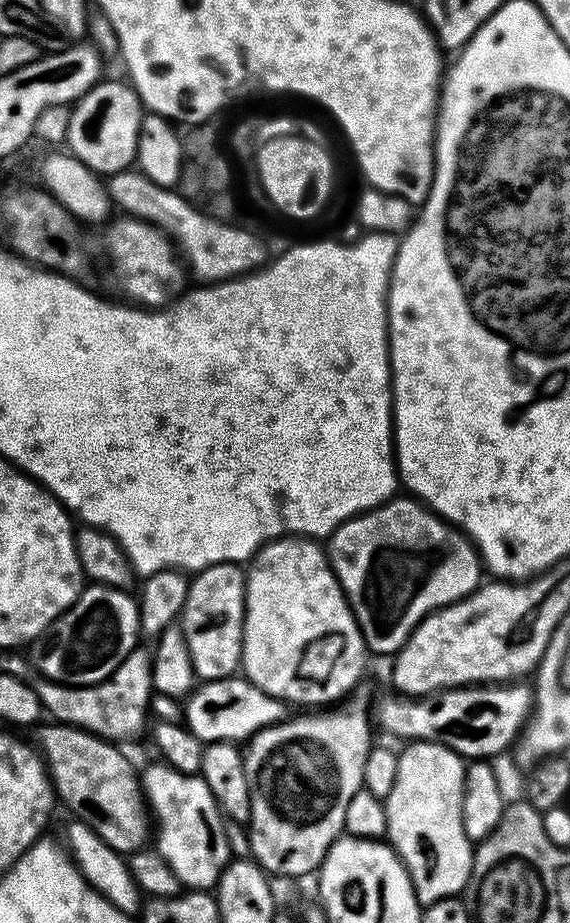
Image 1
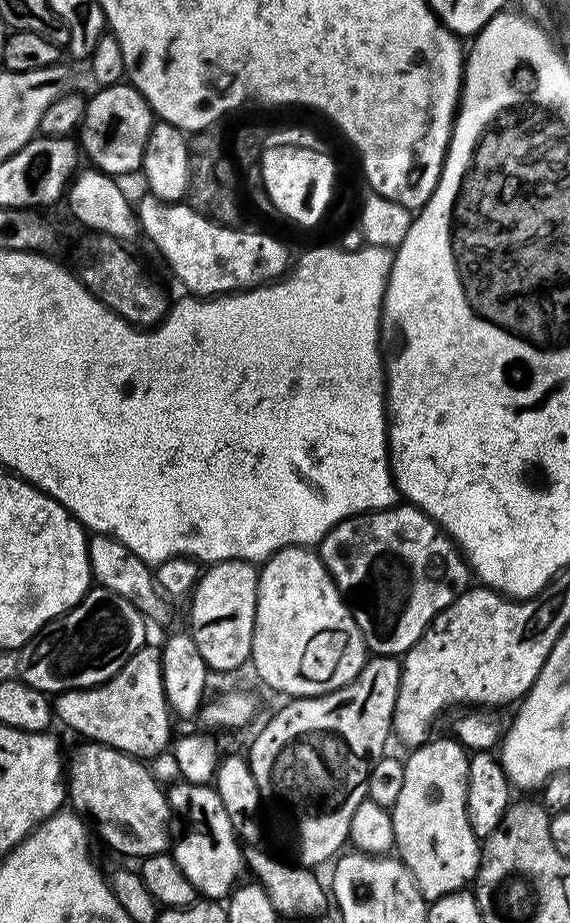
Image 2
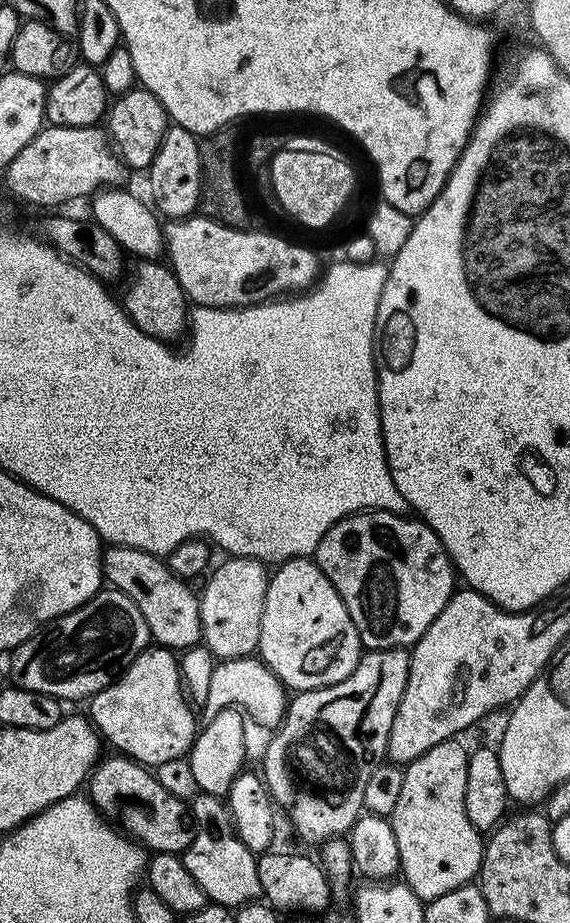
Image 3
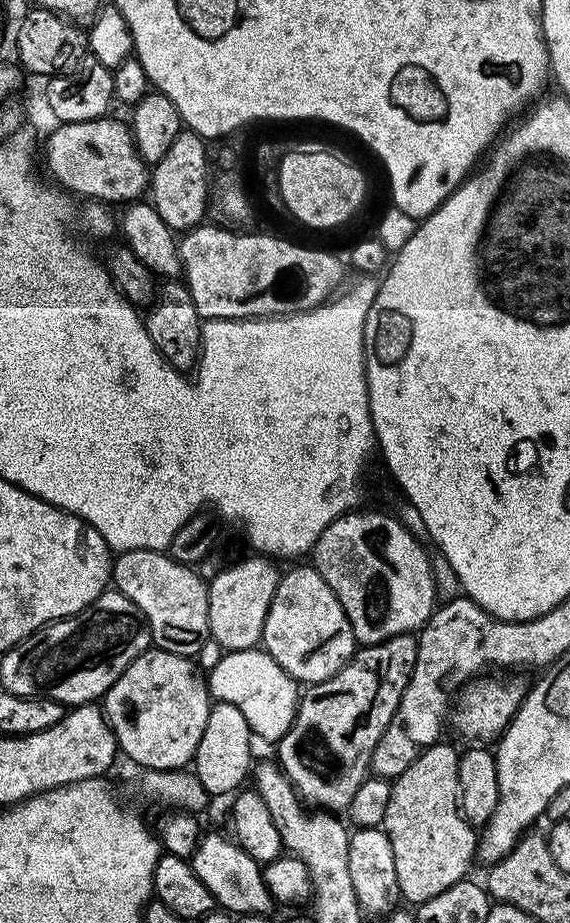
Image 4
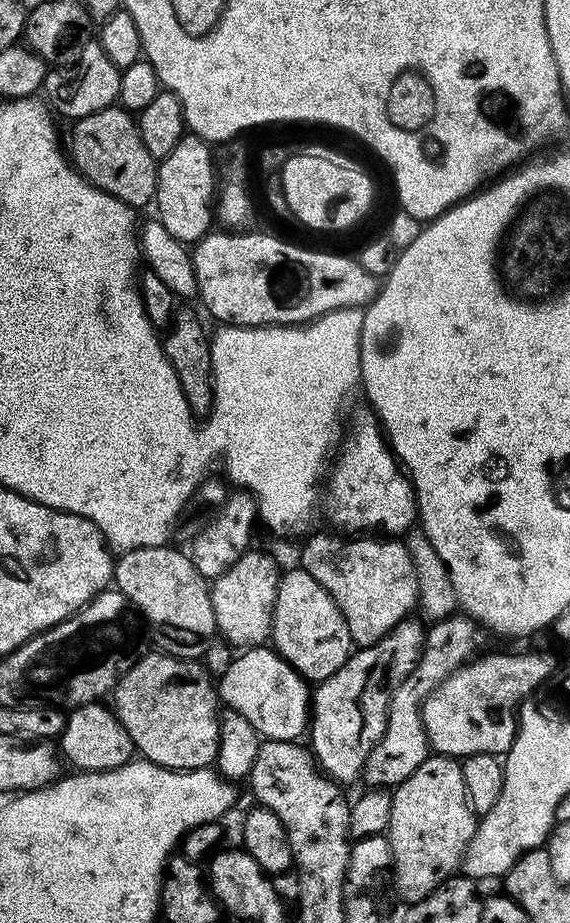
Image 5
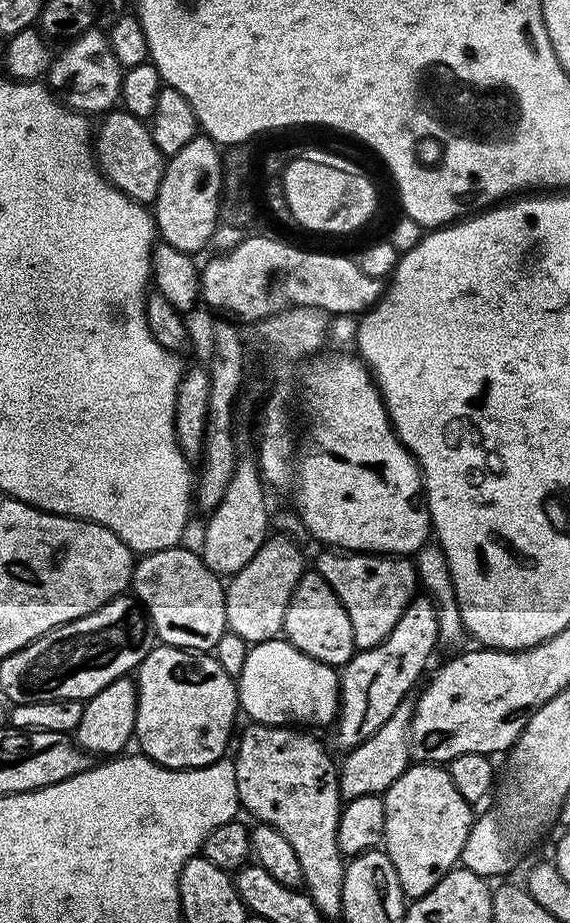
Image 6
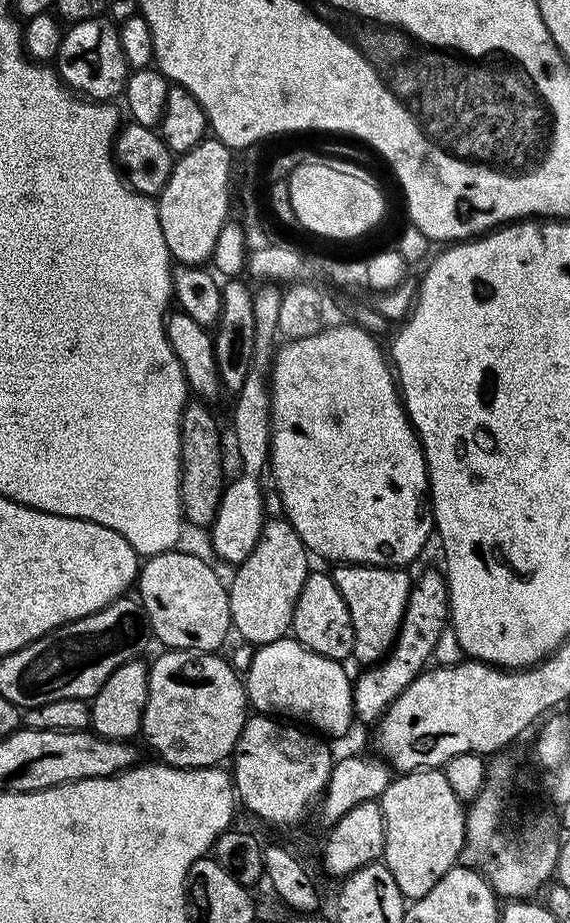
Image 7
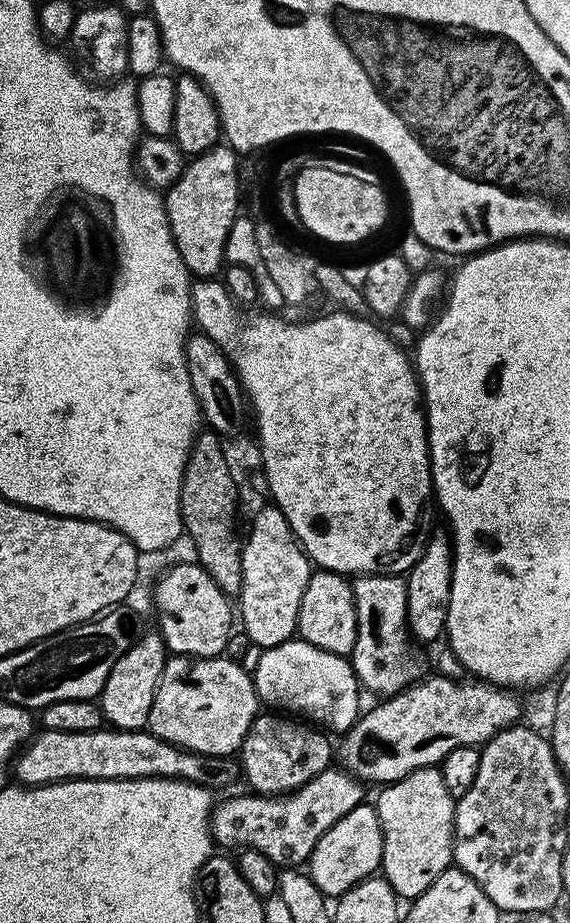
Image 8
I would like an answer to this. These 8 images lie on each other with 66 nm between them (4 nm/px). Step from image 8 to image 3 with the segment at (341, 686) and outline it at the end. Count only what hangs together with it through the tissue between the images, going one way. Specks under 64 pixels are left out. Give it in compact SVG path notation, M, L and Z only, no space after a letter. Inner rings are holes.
M240 657L219 661L209 676L207 702L200 708L201 719L207 723L224 708L236 707L262 728L277 729L285 716L288 694L268 665L259 657Z

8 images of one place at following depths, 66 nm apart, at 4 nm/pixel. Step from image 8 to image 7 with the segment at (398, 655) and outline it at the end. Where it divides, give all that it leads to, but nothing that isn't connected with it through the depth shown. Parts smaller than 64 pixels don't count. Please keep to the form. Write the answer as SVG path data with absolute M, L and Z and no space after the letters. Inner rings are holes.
M340 564L331 571L331 578L338 586L338 594L350 610L351 625L356 641L352 656L362 666L374 666L382 662L394 644L403 620L407 598L412 588L412 578L403 567L378 567L358 564Z

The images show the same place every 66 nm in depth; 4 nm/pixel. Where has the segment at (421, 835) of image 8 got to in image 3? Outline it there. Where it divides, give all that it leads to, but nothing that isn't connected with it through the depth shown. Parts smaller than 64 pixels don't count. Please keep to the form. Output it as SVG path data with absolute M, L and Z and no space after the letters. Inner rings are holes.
M456 738L438 742L438 746L426 750L426 754L404 768L402 794L398 794L394 813L396 835L403 838L399 867L408 875L407 885L423 902L475 881L484 857L485 841L464 813L469 749L463 748L460 742ZM440 808L444 808L444 841L441 844L440 820L436 817Z

